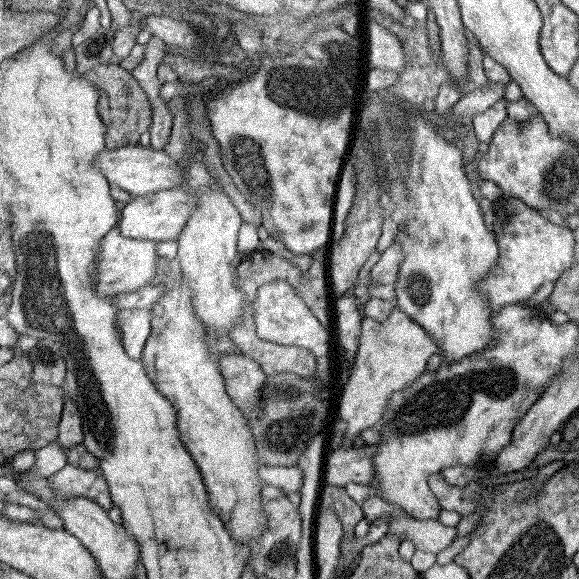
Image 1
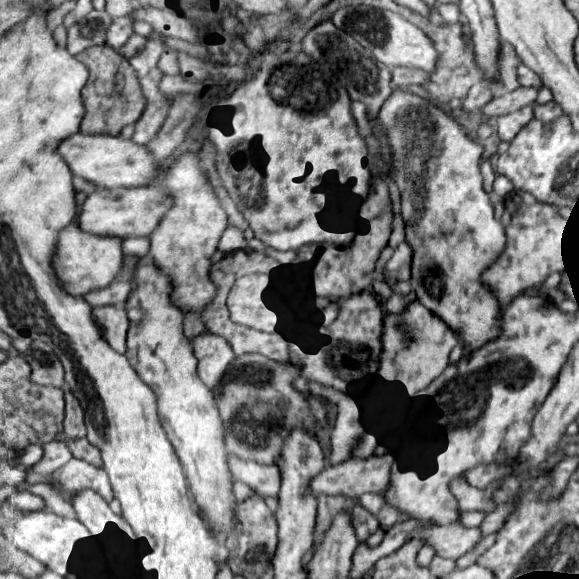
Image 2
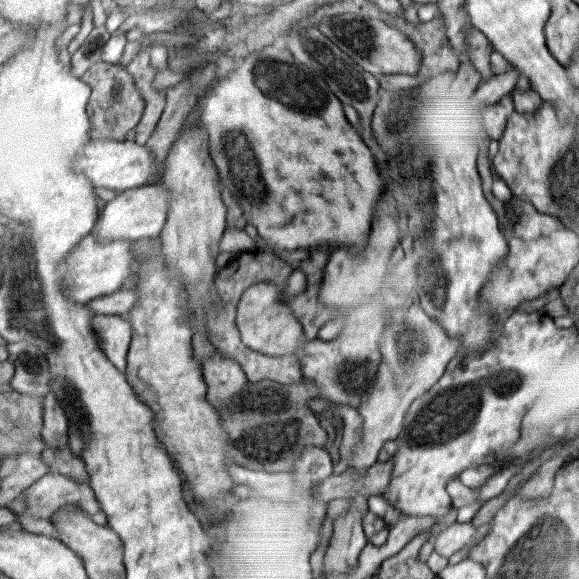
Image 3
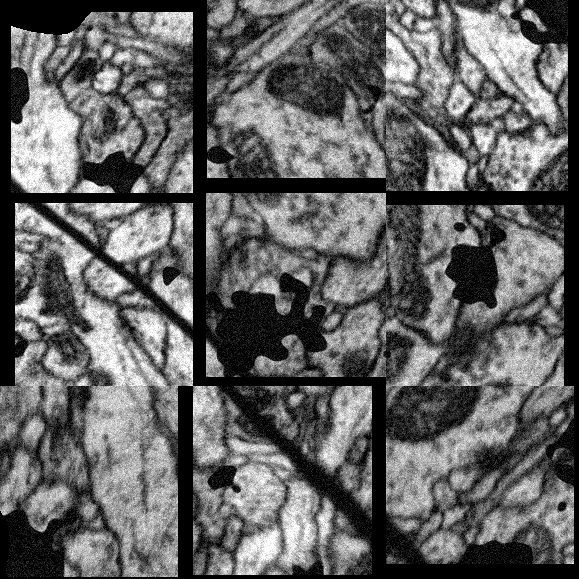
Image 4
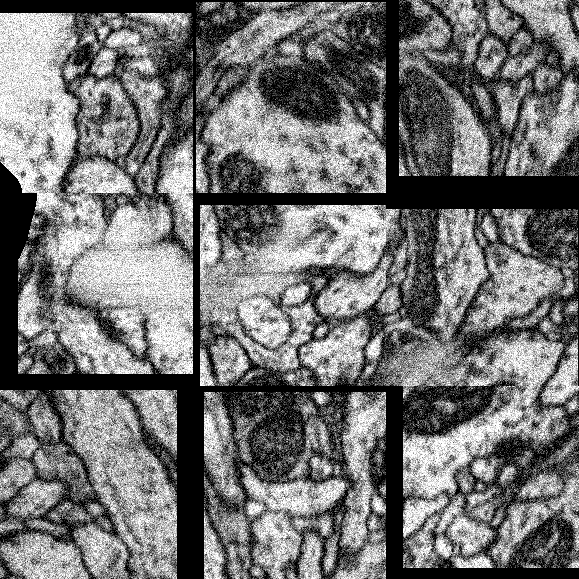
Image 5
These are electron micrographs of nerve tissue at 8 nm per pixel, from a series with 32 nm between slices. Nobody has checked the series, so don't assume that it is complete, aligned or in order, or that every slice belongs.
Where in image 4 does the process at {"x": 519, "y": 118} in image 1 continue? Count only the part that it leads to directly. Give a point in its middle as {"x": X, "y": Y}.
{"x": 514, "y": 122}

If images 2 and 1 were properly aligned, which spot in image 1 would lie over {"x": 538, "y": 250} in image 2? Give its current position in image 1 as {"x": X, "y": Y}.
{"x": 531, "y": 259}

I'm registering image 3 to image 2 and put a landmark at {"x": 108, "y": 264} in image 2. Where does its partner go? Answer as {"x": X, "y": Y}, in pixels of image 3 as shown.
{"x": 121, "y": 269}

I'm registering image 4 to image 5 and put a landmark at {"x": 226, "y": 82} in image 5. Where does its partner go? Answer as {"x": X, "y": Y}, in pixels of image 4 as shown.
{"x": 236, "y": 85}

